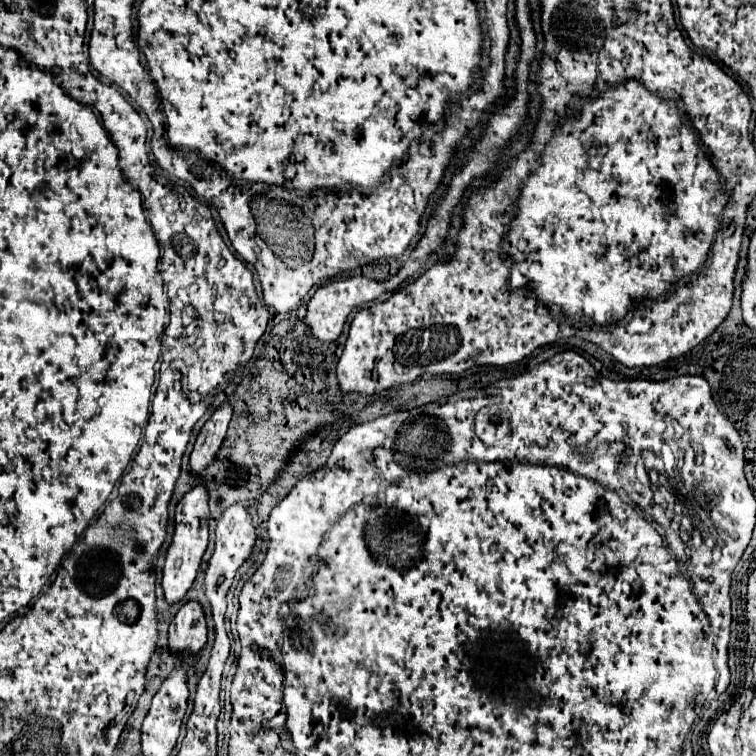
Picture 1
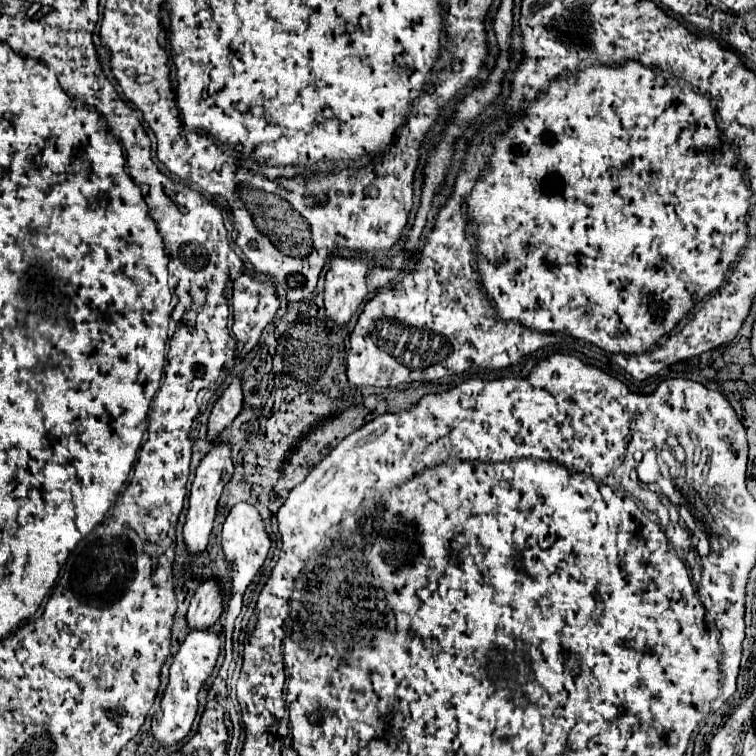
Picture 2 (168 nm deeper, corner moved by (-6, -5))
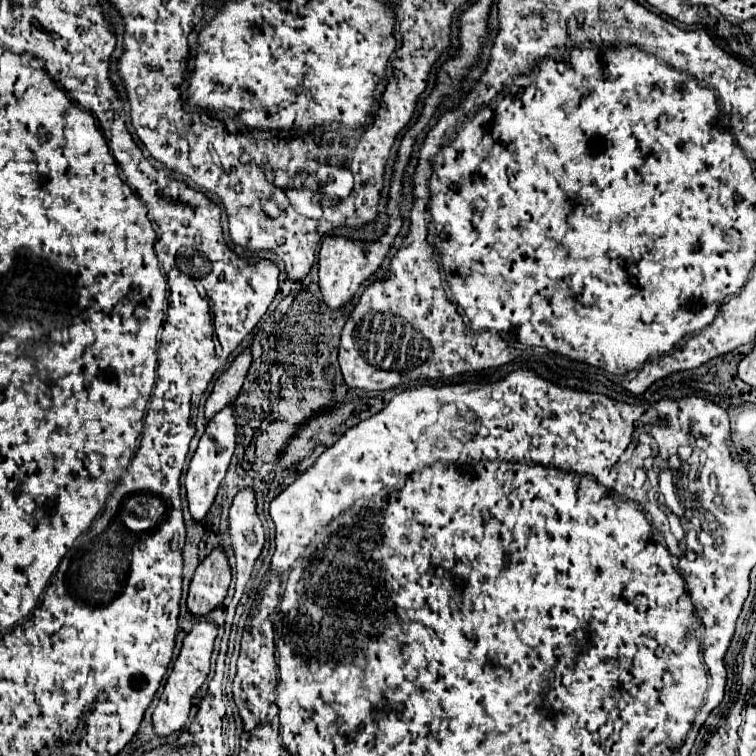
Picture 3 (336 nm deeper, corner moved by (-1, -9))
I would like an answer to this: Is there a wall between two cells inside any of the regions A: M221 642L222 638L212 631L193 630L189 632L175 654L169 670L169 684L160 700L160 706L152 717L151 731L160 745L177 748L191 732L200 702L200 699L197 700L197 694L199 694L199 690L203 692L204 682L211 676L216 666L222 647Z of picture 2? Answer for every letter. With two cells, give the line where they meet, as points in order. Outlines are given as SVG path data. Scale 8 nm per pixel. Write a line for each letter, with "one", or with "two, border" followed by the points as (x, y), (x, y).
A: one

